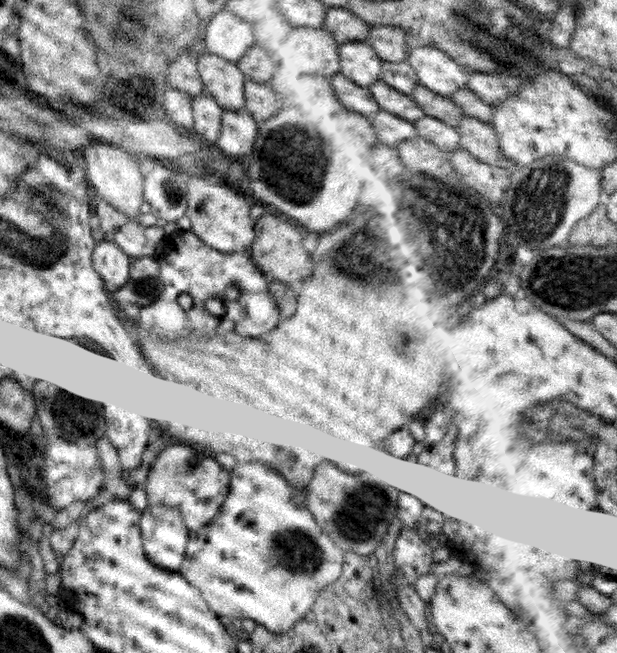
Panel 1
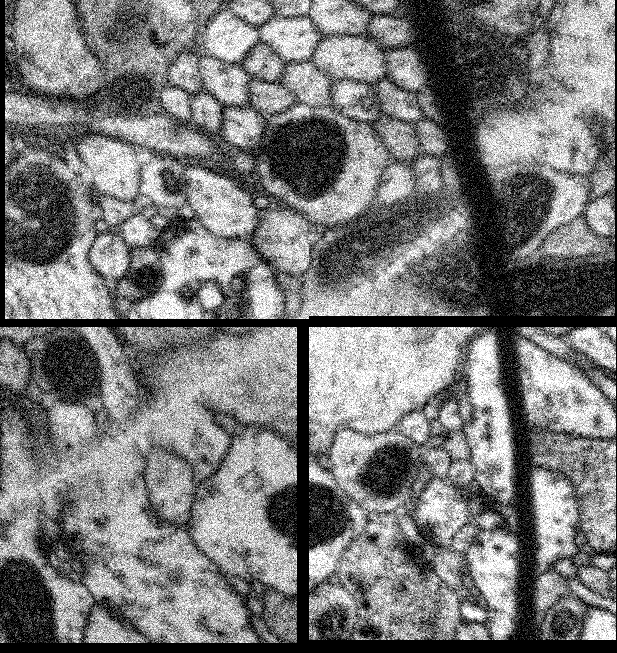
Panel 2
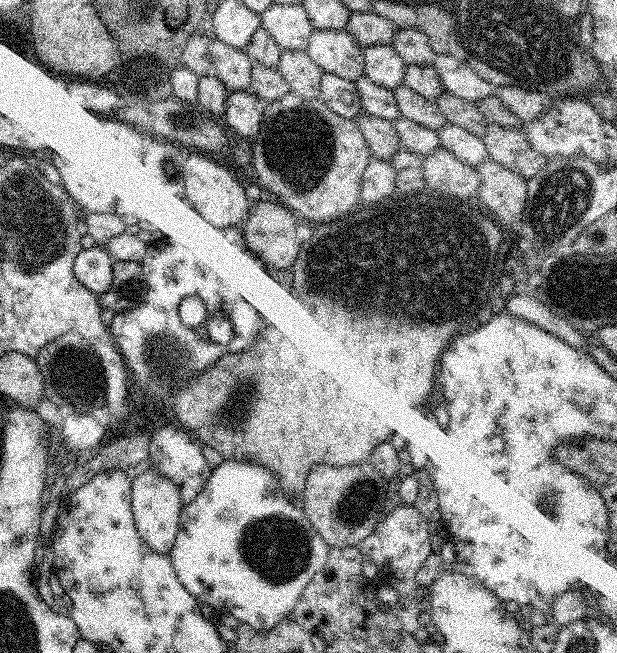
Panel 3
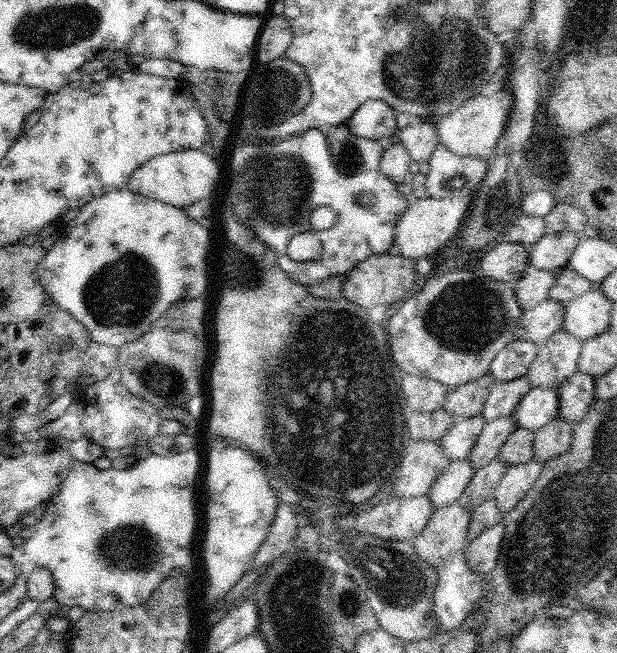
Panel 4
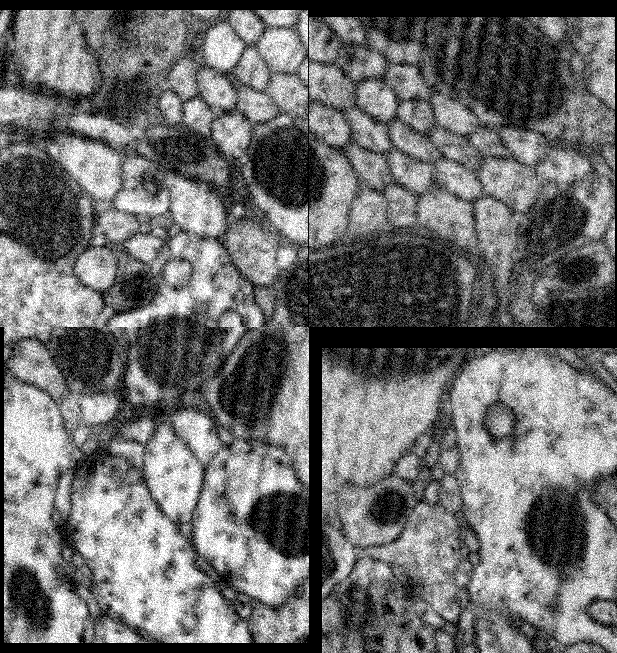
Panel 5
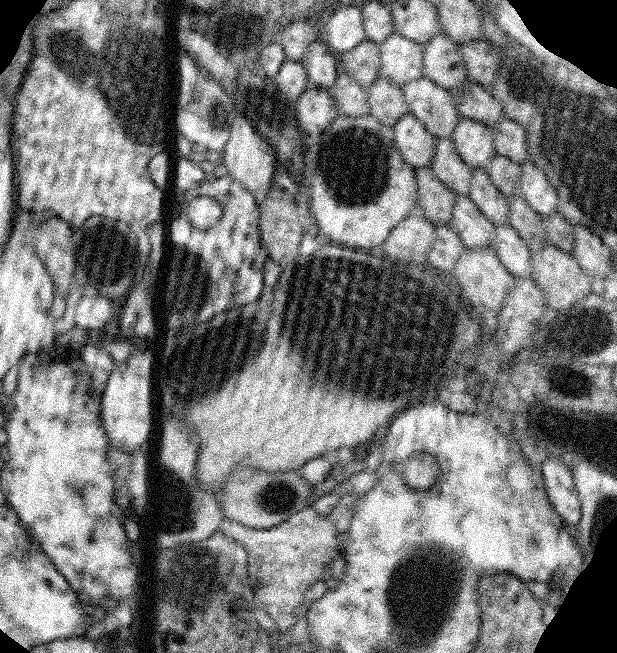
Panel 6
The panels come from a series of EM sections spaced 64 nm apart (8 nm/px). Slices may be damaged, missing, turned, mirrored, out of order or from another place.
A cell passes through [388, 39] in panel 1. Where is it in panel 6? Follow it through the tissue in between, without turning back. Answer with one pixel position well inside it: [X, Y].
[509, 141]

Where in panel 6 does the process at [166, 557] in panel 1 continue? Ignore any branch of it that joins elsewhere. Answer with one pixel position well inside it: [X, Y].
[135, 405]

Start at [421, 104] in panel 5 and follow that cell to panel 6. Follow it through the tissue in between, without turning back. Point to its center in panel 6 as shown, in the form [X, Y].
[505, 175]

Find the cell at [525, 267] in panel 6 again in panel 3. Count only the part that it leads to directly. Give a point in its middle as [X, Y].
[471, 150]

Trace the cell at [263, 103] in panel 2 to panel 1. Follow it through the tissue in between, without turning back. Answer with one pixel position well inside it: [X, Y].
[259, 103]

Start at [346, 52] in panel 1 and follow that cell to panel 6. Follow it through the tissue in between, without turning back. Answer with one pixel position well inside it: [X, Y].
[473, 142]

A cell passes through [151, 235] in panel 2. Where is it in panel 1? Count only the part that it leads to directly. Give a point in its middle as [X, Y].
[130, 238]

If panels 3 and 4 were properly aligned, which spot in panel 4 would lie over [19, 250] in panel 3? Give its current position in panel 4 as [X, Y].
[397, 50]

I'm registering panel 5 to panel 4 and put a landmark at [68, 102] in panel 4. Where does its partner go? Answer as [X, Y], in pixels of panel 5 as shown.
[104, 589]

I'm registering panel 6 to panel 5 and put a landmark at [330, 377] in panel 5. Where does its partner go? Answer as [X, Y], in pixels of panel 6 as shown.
[287, 356]

